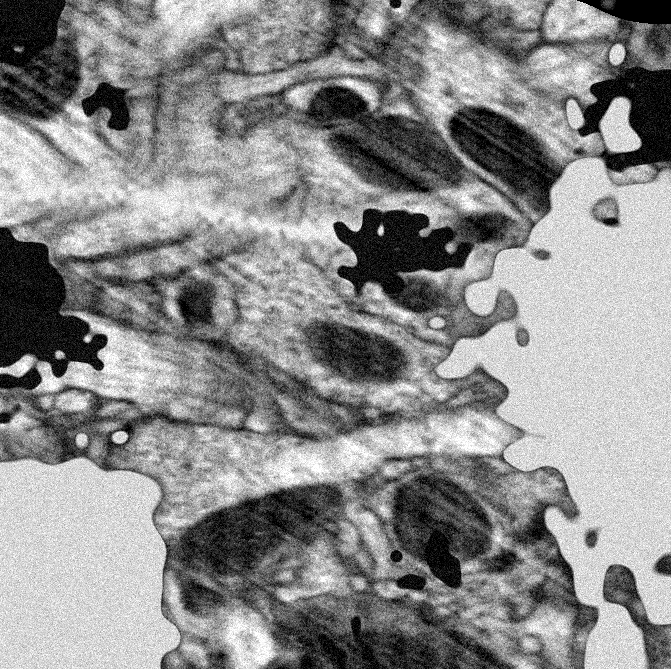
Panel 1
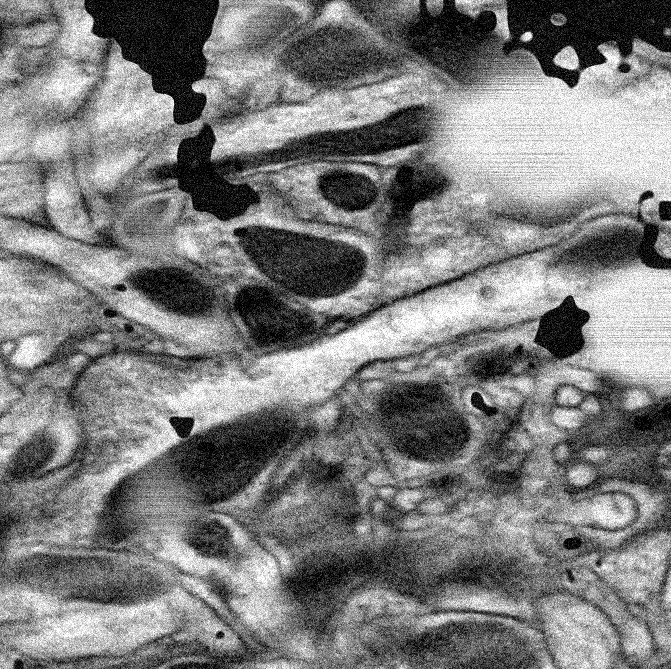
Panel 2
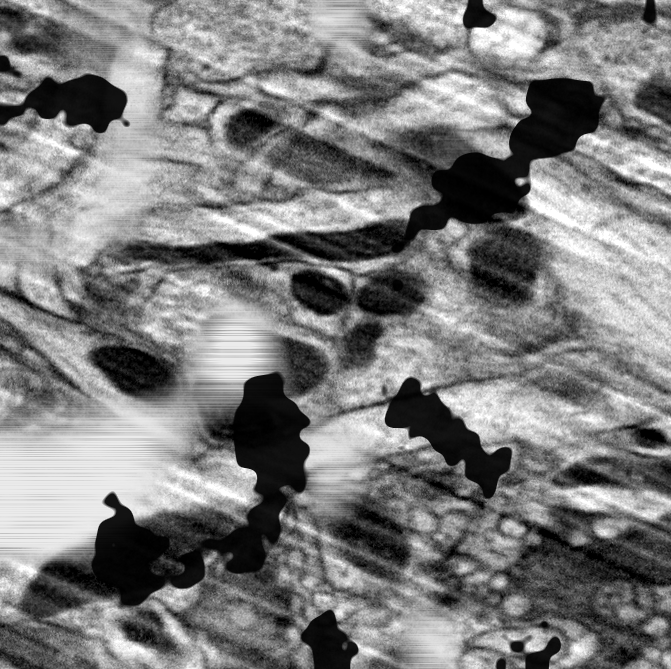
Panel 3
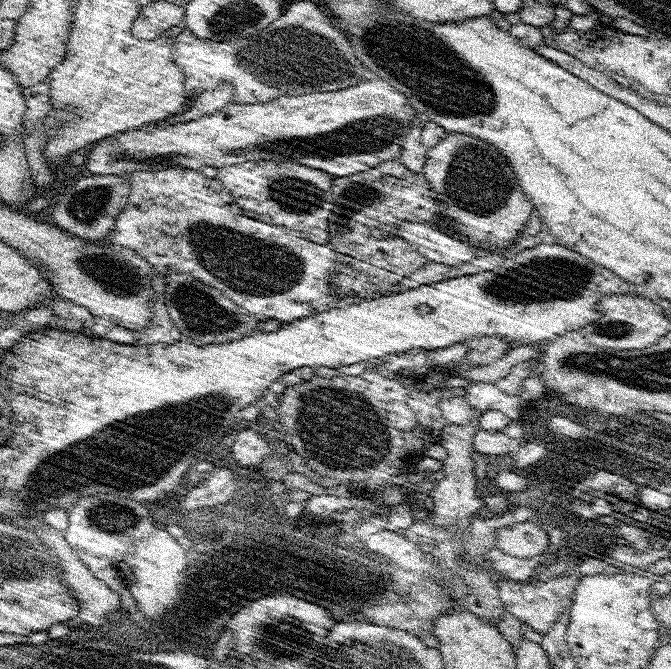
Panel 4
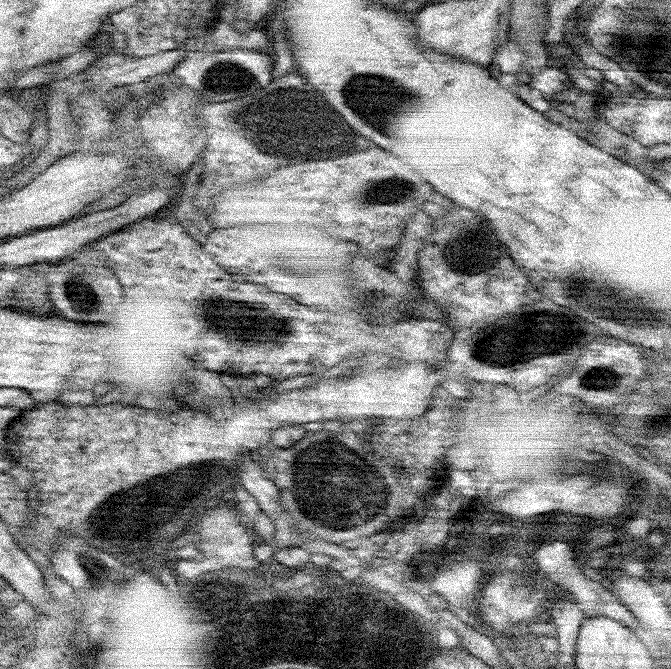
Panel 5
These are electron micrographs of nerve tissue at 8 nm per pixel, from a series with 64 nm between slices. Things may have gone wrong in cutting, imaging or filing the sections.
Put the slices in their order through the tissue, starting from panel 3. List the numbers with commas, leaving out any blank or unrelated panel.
3, 2, 4, 1, 5

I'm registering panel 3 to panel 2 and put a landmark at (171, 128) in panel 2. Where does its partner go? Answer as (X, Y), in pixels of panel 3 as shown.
(151, 211)

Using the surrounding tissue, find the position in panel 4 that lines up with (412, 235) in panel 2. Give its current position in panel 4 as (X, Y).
(354, 244)

